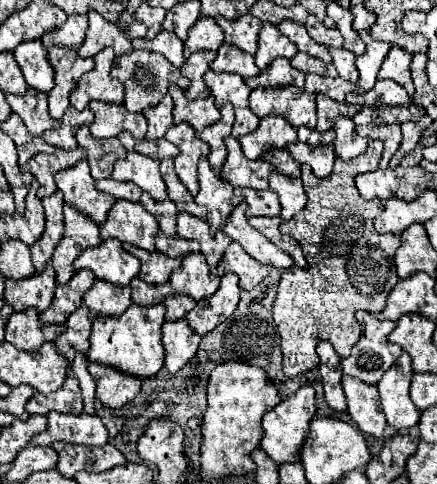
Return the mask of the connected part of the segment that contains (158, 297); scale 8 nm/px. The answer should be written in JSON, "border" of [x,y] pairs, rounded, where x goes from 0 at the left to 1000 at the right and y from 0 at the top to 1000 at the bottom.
{"border":[[[307,574],[297,583],[302,595],[302,624],[316,632],[352,632],[375,624],[375,616],[394,612],[394,591],[389,583],[380,587],[334,587],[320,574]]]}

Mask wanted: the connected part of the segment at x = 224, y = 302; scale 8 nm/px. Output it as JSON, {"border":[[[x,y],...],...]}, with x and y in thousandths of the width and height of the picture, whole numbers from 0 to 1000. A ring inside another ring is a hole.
{"border":[[[522,562],[508,574],[499,603],[471,620],[458,620],[439,645],[430,645],[430,669],[439,686],[453,694],[471,694],[485,686],[503,665],[513,665],[545,632],[549,620],[549,591],[540,566]]]}

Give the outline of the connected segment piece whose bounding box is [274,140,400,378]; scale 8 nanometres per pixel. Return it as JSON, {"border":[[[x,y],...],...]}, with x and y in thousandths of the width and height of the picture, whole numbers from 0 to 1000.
{"border":[[[851,289],[828,322],[796,335],[769,326],[764,355],[751,368],[719,364],[705,339],[691,343],[705,421],[659,459],[645,459],[641,479],[682,496],[705,537],[705,554],[650,562],[627,624],[627,653],[650,736],[645,752],[664,781],[728,756],[723,715],[737,702],[751,702],[769,731],[787,740],[787,711],[801,711],[805,723],[824,698],[824,669],[810,649],[819,640],[874,645],[888,603],[897,603],[911,583],[902,521],[915,512],[915,492],[902,483],[865,483],[856,475],[851,459],[874,438],[874,417],[828,413],[810,380],[819,360],[865,347],[870,322],[874,298],[870,289]]]}

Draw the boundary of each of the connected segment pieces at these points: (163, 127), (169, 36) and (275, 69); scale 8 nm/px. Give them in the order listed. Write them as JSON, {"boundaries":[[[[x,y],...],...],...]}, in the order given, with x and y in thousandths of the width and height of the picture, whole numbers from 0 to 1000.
{"boundaries":[[[[380,194],[362,219],[334,223],[325,231],[334,240],[334,248],[339,248],[334,289],[366,289],[366,285],[375,285],[380,269],[394,260],[394,223],[398,223],[398,211],[394,211],[389,194]]],[[[371,62],[357,79],[339,83],[339,79],[316,79],[316,83],[302,83],[302,95],[307,103],[343,103],[343,107],[357,107],[357,112],[371,112],[394,136],[403,140],[416,140],[421,132],[421,116],[416,116],[416,99],[421,99],[421,87],[398,70],[398,66],[380,66]]],[[[636,120],[609,145],[600,145],[586,161],[568,161],[563,174],[586,182],[650,182],[650,178],[682,178],[696,182],[696,153],[664,136],[659,124]]]]}

